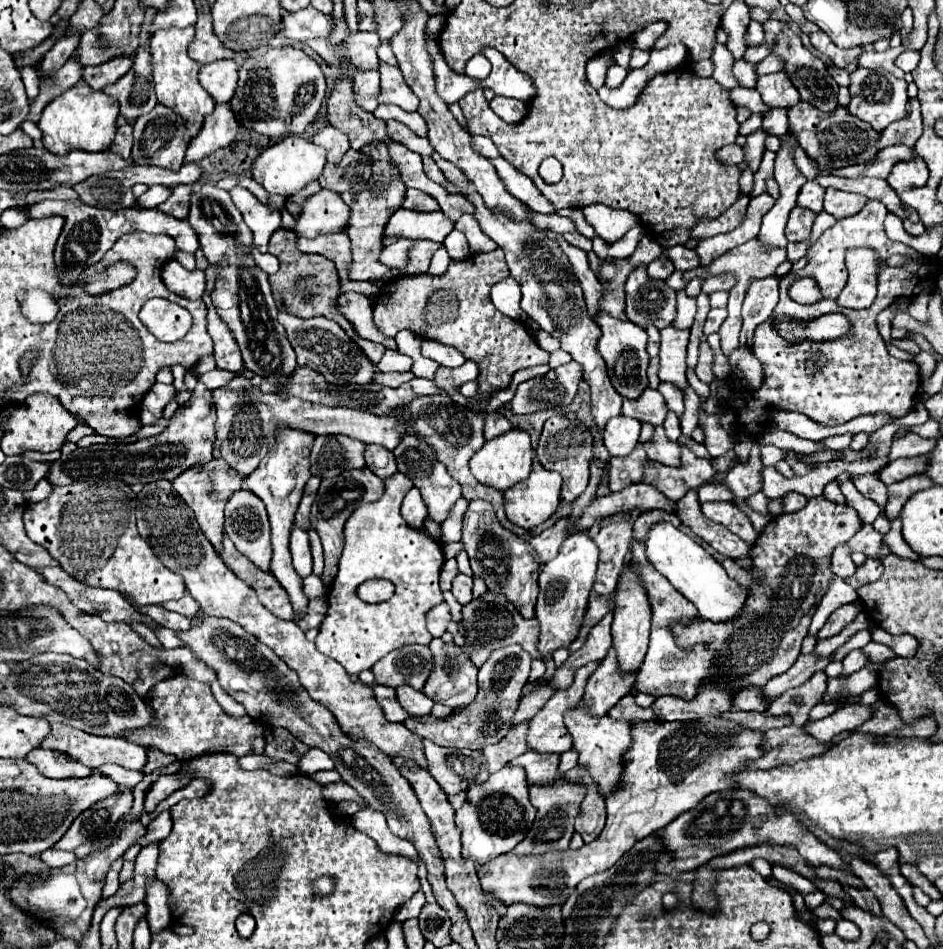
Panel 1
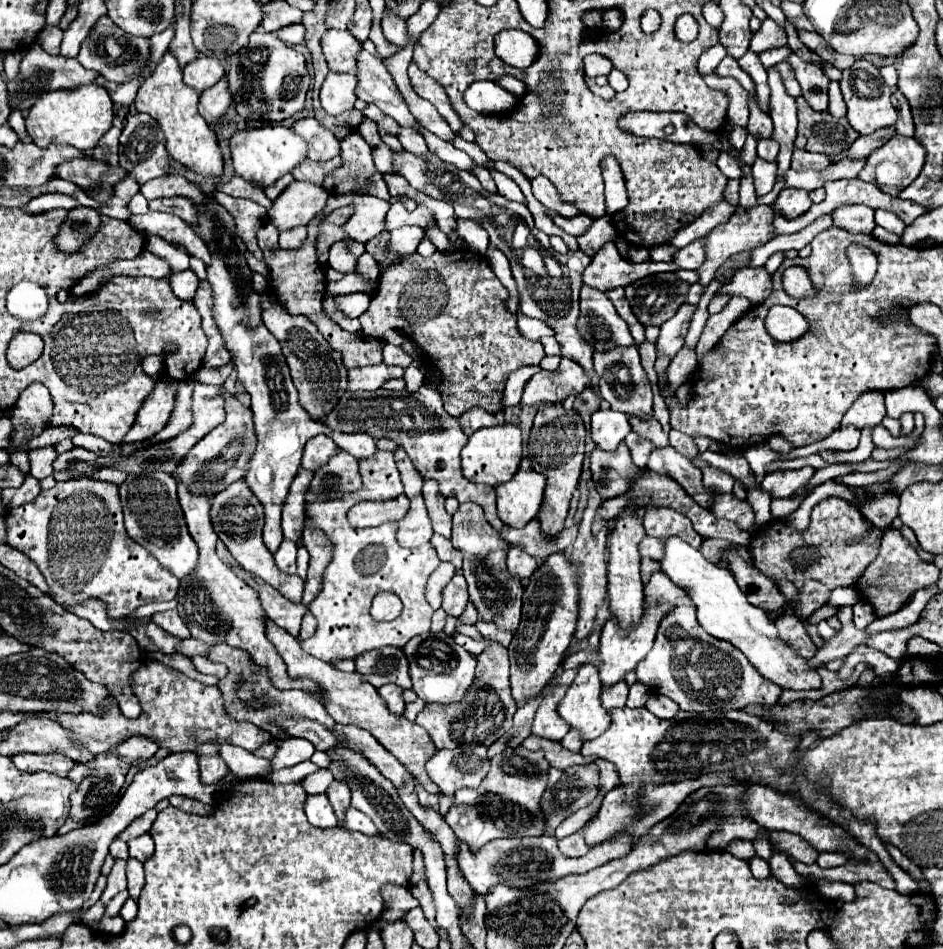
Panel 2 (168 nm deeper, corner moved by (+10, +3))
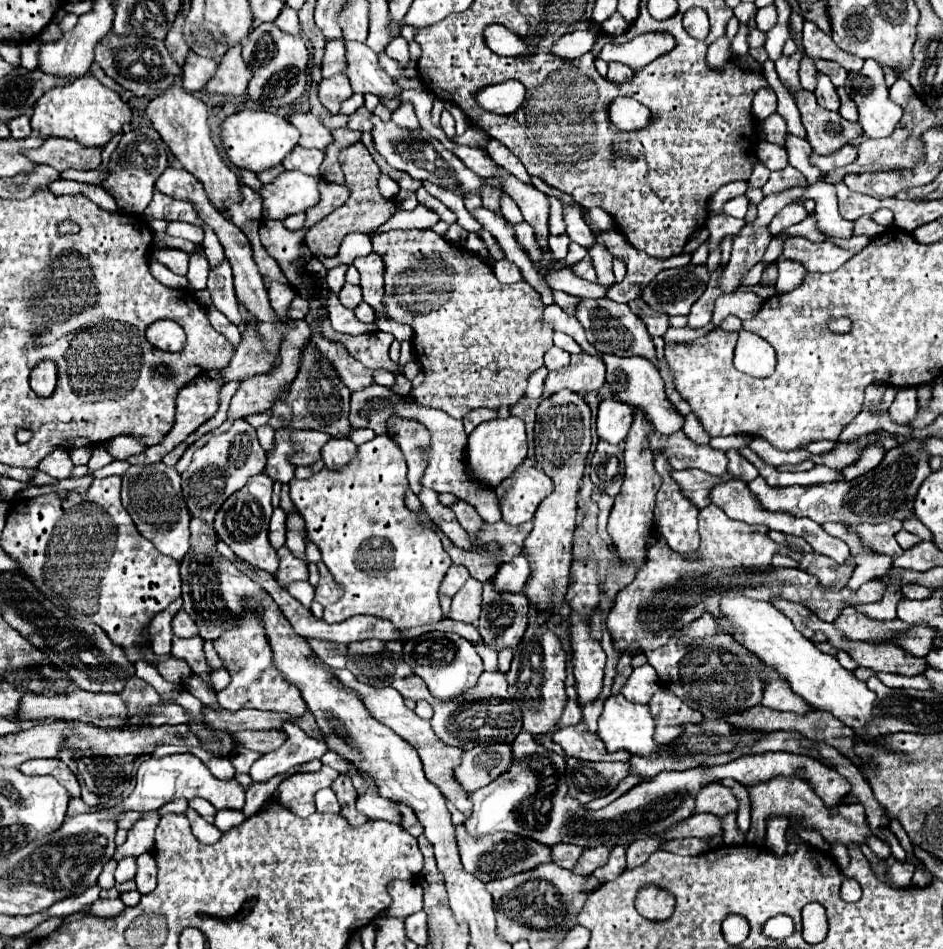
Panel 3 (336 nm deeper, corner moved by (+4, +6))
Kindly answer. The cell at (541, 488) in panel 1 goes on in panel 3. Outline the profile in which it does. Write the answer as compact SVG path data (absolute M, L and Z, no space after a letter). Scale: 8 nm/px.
M519 465L511 477L495 487L503 521L521 525L533 519L539 503L551 495L553 481L539 467Z

